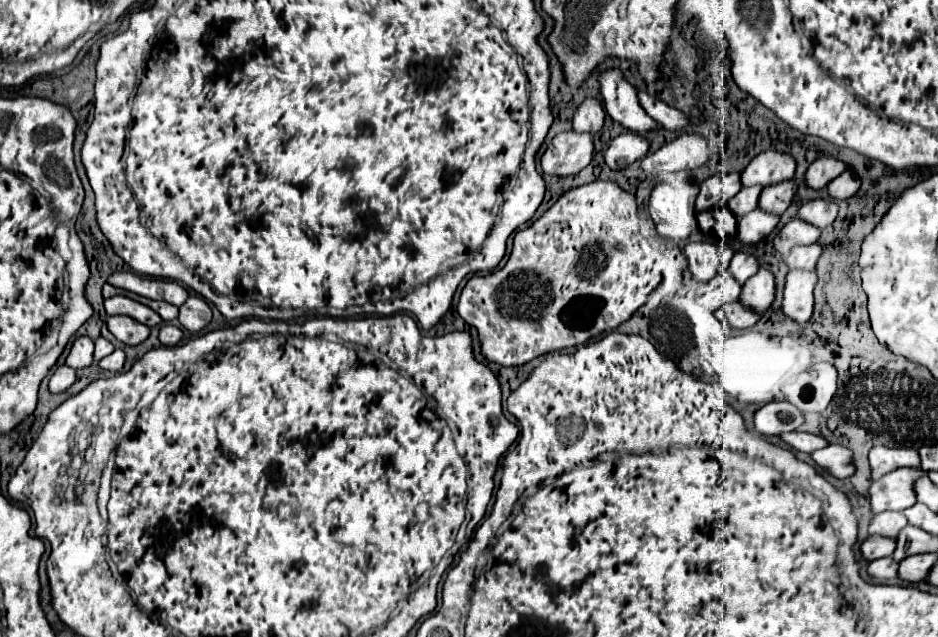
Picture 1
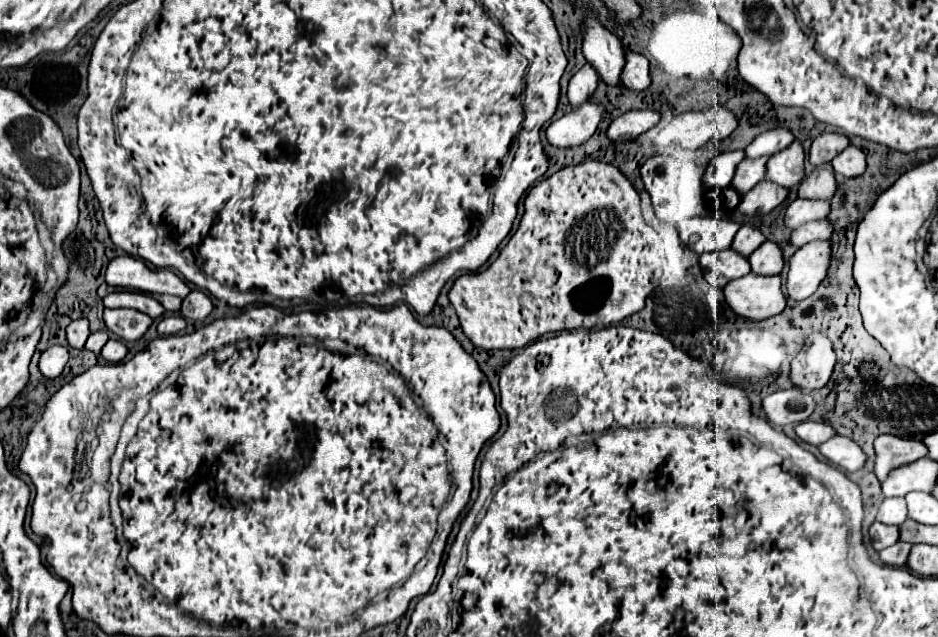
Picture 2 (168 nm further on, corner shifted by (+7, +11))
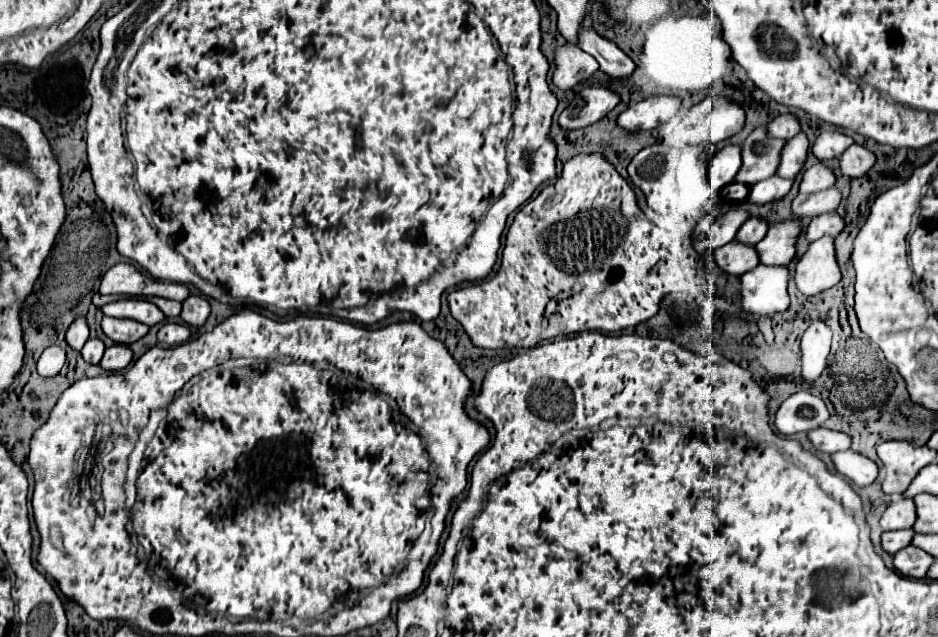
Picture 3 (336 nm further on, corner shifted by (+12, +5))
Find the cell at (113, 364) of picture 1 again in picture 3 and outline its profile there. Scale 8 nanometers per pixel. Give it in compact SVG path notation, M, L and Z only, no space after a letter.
M112 345L104 351L100 367L106 371L122 371L132 361L132 351L126 345Z

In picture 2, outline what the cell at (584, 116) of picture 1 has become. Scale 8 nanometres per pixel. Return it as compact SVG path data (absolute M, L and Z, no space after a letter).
M585 63L571 79L569 79L569 91L567 91L567 97L569 97L569 103L573 107L589 101L589 97L593 95L593 91L597 89L597 83L599 83L599 75L597 71Z

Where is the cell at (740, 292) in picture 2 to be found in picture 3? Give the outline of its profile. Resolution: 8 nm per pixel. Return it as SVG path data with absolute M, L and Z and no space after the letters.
M758 265L740 277L742 311L756 317L774 317L790 307L786 293L788 269Z

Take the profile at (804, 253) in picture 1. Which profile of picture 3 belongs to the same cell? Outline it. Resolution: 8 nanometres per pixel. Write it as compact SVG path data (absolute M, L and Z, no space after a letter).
M824 213L824 215L818 215L810 221L804 237L808 243L812 243L824 235L836 237L840 231L842 231L842 217L838 213Z

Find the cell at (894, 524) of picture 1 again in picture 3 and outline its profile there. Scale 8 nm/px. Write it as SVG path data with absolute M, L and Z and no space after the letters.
M898 499L888 505L888 509L882 513L880 527L884 531L894 531L894 529L908 529L912 527L916 519L914 511L914 501L912 499Z

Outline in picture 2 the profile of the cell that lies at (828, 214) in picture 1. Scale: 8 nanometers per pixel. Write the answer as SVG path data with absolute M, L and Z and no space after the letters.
M817 167L799 185L799 197L807 199L831 199L835 193L835 175L827 167Z

